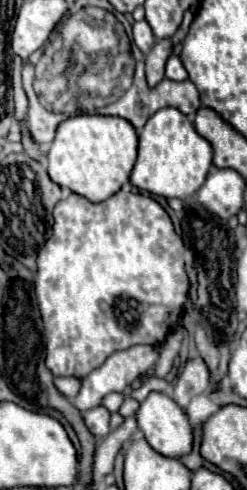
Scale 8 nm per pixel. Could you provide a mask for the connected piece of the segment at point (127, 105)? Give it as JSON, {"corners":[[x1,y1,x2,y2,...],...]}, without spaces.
{"corners":[[164,78,164,82,160,82,156,88,148,88,146,82,134,82,132,88,114,104,106,106,104,108,104,116,120,116,124,120,128,120,136,130,142,130,146,120,160,108,178,108,182,114,190,116,190,114,196,114,198,108,202,106,200,104,200,98,198,98,198,90,194,90,194,84,190,80,184,80,184,82,172,82,168,78]]}

